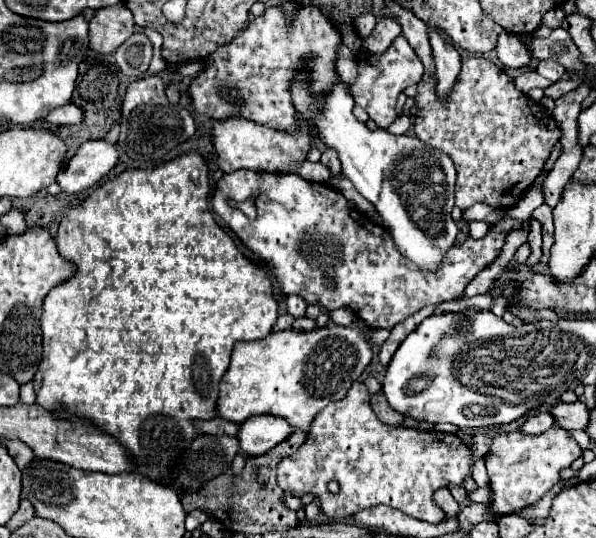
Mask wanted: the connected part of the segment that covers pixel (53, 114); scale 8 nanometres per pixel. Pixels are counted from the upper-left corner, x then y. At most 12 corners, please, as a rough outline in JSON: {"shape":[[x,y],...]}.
{"shape":[[76,105],[50,111],[44,121],[50,125],[76,125],[82,111]]}

